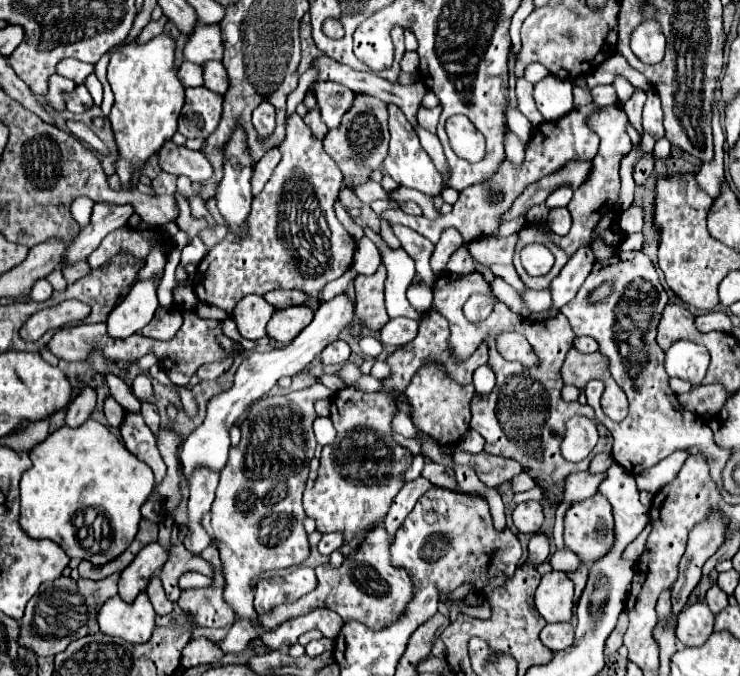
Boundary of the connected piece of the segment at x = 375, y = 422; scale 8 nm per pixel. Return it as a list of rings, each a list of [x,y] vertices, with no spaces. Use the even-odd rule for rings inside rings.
[[[346,387],[334,395],[330,419],[338,435],[332,445],[322,449],[316,479],[304,491],[306,515],[316,521],[320,533],[344,531],[346,541],[356,535],[364,537],[368,527],[388,513],[392,499],[404,487],[404,471],[410,467],[412,455],[390,435],[394,411],[396,403],[382,391],[366,395]]]

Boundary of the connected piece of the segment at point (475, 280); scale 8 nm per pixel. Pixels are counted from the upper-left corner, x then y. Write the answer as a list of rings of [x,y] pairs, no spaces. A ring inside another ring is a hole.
[[[444,271],[434,285],[434,303],[430,309],[438,311],[442,317],[448,319],[452,354],[457,359],[464,361],[469,353],[475,352],[480,347],[482,341],[488,343],[488,349],[490,349],[488,367],[496,375],[496,385],[488,395],[474,393],[474,405],[472,405],[472,429],[486,439],[484,451],[490,455],[502,455],[506,459],[518,461],[522,469],[542,489],[544,497],[548,497],[550,503],[560,505],[564,497],[566,477],[570,473],[586,471],[590,465],[590,457],[588,461],[582,461],[582,463],[568,463],[566,459],[562,459],[562,455],[558,453],[562,427],[572,415],[584,415],[588,419],[596,417],[588,405],[580,405],[578,401],[568,403],[560,397],[560,391],[562,391],[560,367],[564,363],[566,353],[572,349],[574,331],[570,329],[570,323],[566,323],[566,317],[562,313],[550,321],[530,321],[530,319],[524,319],[522,315],[512,313],[504,303],[498,303],[488,319],[470,323],[462,313],[462,305],[472,293],[478,293],[478,291],[486,293],[486,289],[488,285],[484,277],[476,271],[468,275],[456,275],[456,273]],[[504,329],[522,333],[526,339],[532,339],[534,353],[538,355],[538,365],[524,367],[522,363],[510,363],[500,357],[494,345],[494,339]]]

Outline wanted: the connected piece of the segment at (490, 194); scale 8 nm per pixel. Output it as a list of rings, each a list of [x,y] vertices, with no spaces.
[[[588,103],[584,107],[576,107],[572,109],[568,115],[560,117],[558,121],[546,121],[540,123],[538,127],[534,127],[532,131],[532,139],[526,145],[526,155],[522,163],[512,163],[508,159],[502,161],[502,165],[498,167],[498,171],[492,175],[492,179],[486,179],[478,185],[470,185],[466,187],[458,201],[454,203],[452,211],[448,215],[440,215],[434,221],[426,221],[426,217],[414,217],[414,215],[406,215],[400,209],[386,209],[382,211],[378,217],[388,221],[388,223],[400,223],[406,225],[410,229],[414,229],[416,233],[424,235],[426,239],[430,239],[432,243],[438,243],[440,235],[444,229],[454,227],[460,231],[460,235],[464,237],[464,241],[476,241],[482,237],[492,237],[498,235],[498,229],[502,225],[502,217],[510,211],[512,203],[516,201],[516,197],[522,195],[522,191],[540,181],[542,177],[558,171],[568,159],[584,159],[590,161],[596,157],[598,151],[598,135],[588,127],[588,117],[594,113],[596,105]]]

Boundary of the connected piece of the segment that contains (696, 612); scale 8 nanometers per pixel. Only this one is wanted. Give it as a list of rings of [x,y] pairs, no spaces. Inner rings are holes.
[[[704,601],[686,607],[678,617],[676,637],[684,647],[700,647],[712,633],[714,613]]]

